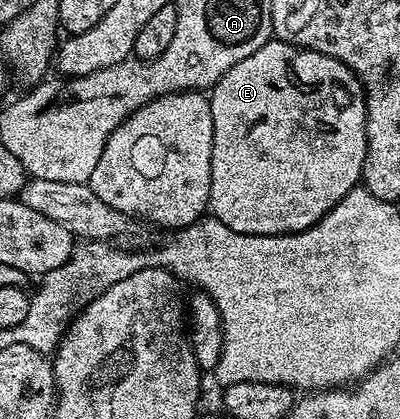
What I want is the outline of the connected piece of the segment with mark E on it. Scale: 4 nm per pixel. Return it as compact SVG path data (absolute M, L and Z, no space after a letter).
M274 38L259 46L255 54L243 58L243 62L235 62L235 66L231 66L231 70L227 70L227 74L223 74L223 78L213 85L208 97L211 123L215 126L215 138L211 142L211 194L208 211L212 219L223 222L223 226L239 234L256 236L289 236L293 232L302 232L315 226L315 222L323 219L351 189L362 183L361 171L367 158L365 88L356 74L335 58L312 52L309 48L297 48L294 44Z

